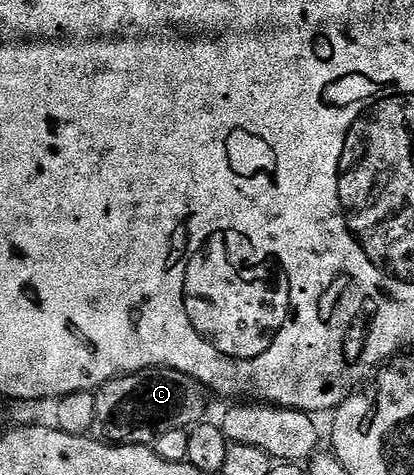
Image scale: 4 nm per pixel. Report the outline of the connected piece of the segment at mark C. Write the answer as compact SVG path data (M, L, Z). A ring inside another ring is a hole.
M160 368L142 369L115 377L94 390L94 395L97 415L93 419L90 436L120 445L142 445L167 429L187 427L204 420L208 397L198 381L176 369Z

